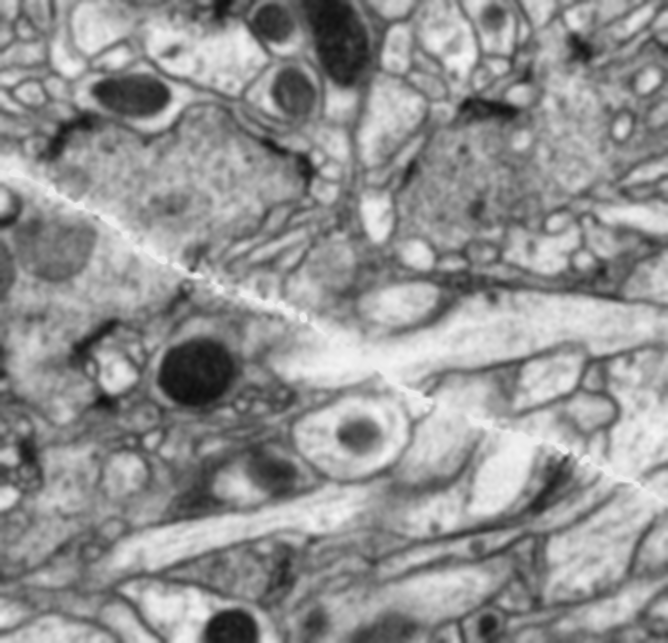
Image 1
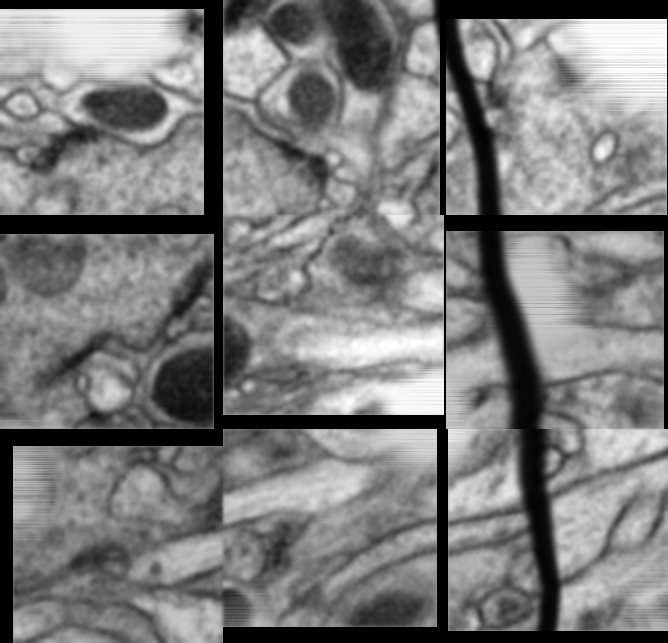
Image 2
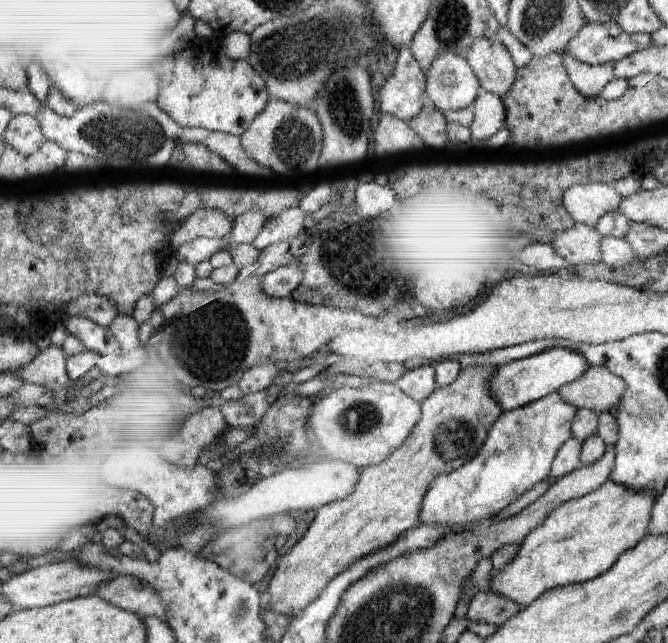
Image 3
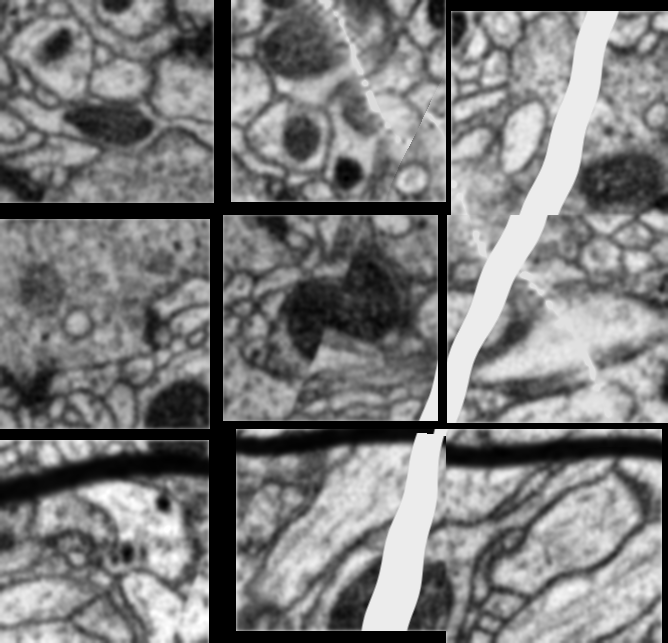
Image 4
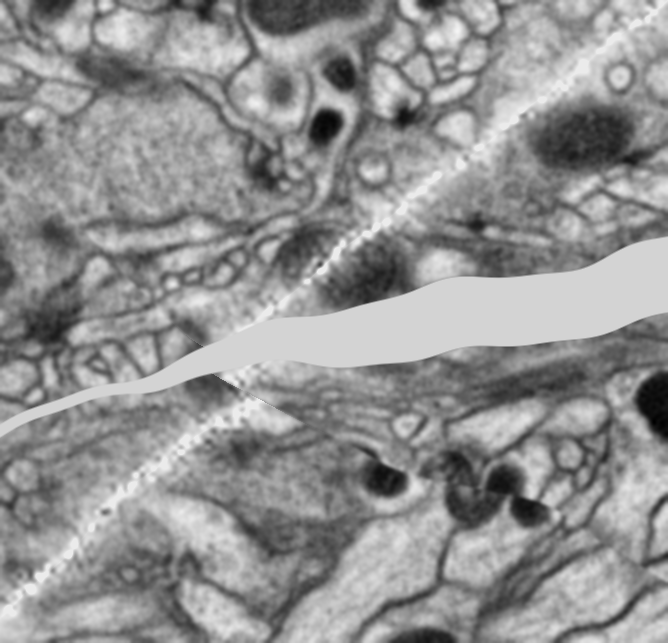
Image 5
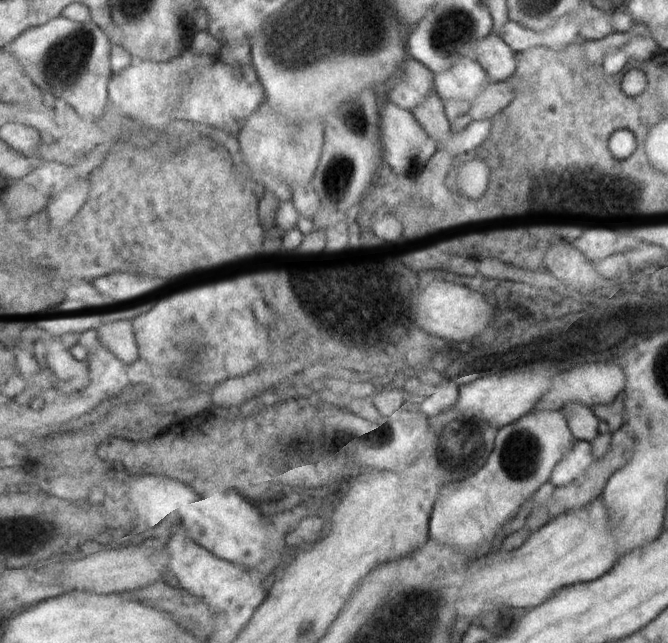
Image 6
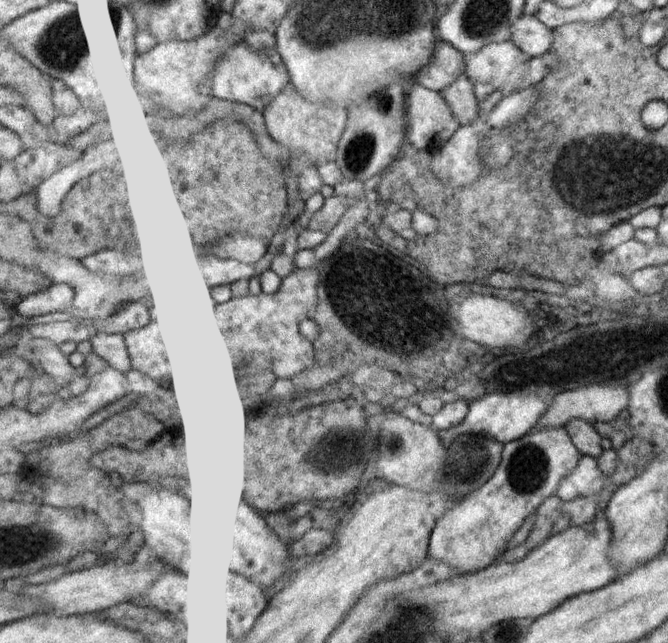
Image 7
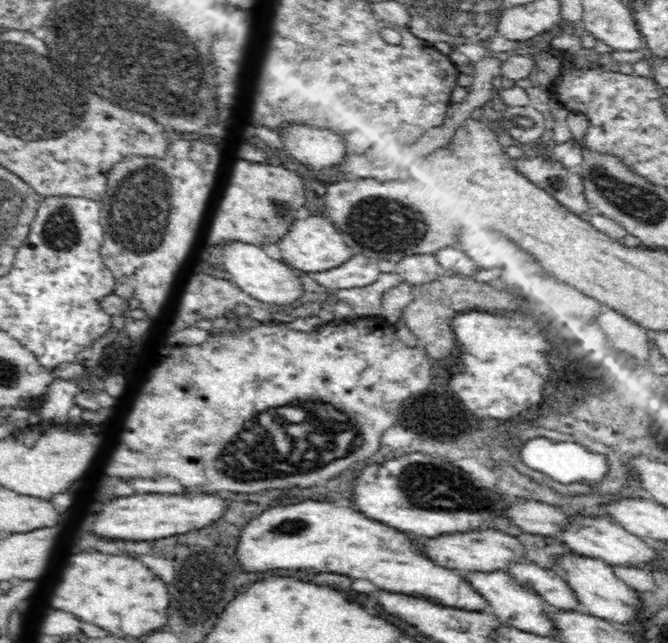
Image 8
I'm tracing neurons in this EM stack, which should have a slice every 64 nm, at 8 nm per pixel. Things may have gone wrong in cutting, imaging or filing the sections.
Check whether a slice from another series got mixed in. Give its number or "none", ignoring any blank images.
8

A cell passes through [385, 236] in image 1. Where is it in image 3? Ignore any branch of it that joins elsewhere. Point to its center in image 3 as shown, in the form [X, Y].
[372, 200]

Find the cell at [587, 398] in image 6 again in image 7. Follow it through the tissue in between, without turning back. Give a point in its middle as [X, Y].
[590, 403]

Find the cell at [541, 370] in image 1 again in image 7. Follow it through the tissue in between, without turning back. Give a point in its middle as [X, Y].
[507, 418]

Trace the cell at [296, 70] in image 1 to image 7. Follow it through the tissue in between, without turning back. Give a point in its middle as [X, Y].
[316, 134]

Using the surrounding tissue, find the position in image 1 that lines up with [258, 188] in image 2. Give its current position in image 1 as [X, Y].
[245, 187]

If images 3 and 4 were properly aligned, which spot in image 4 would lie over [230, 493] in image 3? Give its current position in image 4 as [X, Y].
[190, 520]

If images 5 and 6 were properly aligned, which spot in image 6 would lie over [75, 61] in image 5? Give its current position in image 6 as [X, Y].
[90, 118]

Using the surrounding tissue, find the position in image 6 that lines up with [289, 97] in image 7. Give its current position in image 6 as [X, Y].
[265, 120]

